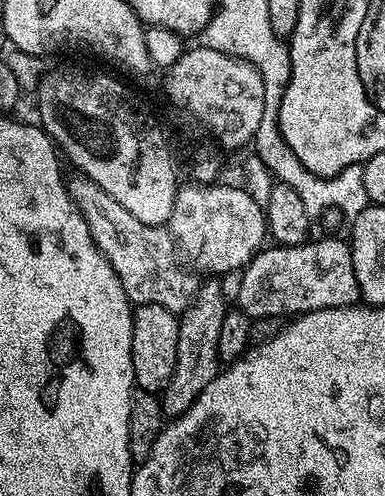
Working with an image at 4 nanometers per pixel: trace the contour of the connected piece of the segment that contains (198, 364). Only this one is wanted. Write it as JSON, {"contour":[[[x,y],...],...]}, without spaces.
{"contour":[[[211,277],[200,286],[195,299],[179,315],[177,333],[177,365],[171,374],[171,382],[161,392],[164,416],[174,417],[185,413],[201,397],[201,389],[209,385],[220,373],[221,360],[217,340],[221,334],[221,321],[225,321],[229,304],[223,296],[223,287],[218,278]]]}

